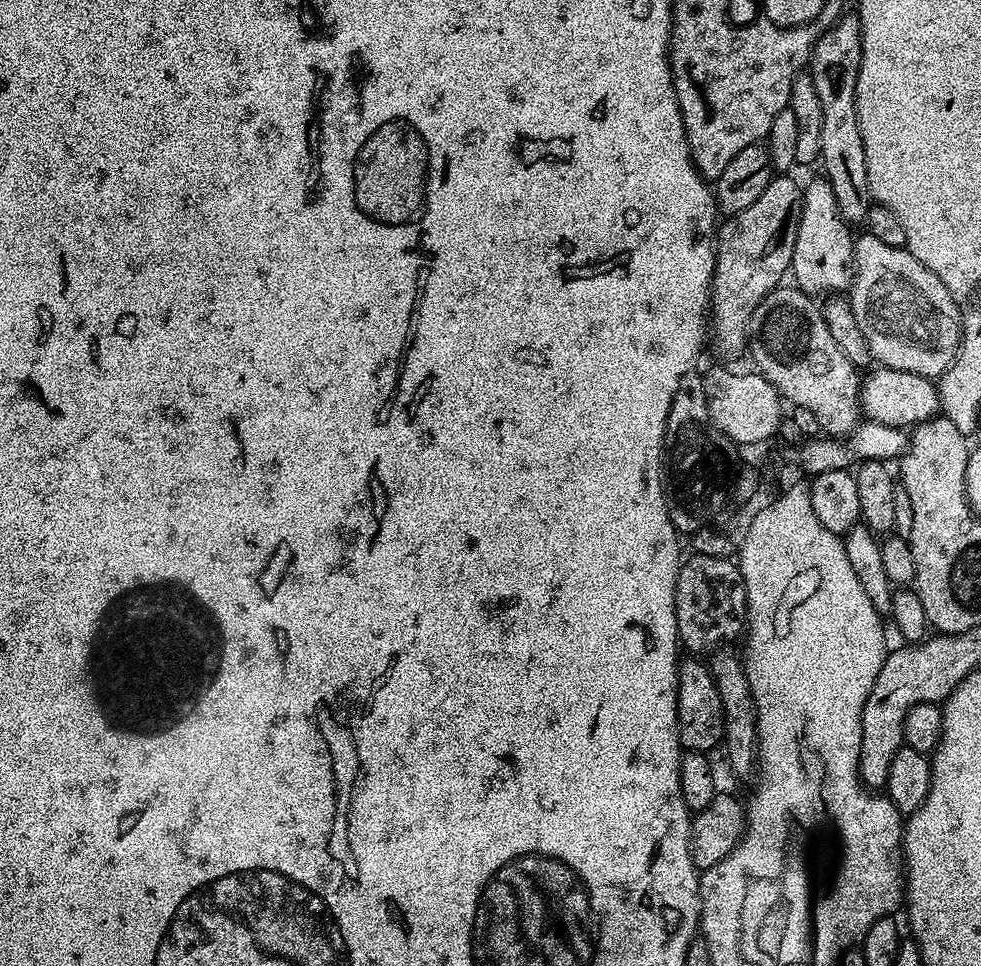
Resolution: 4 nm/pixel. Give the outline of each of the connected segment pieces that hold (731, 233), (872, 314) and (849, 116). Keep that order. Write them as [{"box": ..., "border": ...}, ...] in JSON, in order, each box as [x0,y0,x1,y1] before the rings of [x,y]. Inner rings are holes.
[{"box":[710,175,804,356],"border":[[[773,175],[771,182],[751,206],[738,214],[727,217],[719,225],[714,237],[716,272],[712,275],[712,299],[710,301],[710,344],[720,356],[736,356],[745,351],[748,343],[748,323],[762,298],[781,287],[783,276],[789,275],[794,258],[794,242],[798,238],[798,218],[802,210],[804,194],[801,185],[791,180],[791,175]]]},{"box":[850,234,962,378],"border":[[[871,234],[857,235],[852,249],[852,286],[850,299],[854,318],[858,318],[858,326],[872,351],[873,361],[883,367],[894,370],[906,370],[910,374],[938,378],[954,362],[960,349],[962,331],[962,308],[959,308],[957,297],[946,290],[942,278],[926,266],[907,247],[895,248],[886,246]]]},{"box":[810,15,874,226],"border":[[[841,15],[840,19],[818,37],[812,48],[810,75],[822,105],[822,146],[819,163],[824,164],[823,179],[830,182],[838,210],[849,226],[863,225],[874,201],[868,191],[866,150],[858,126],[856,87],[862,62],[862,30],[859,15]]]}]

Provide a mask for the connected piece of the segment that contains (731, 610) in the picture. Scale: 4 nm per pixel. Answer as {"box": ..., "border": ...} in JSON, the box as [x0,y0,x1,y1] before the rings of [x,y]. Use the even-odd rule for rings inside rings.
{"box":[676,555,748,654],"border":[[[689,555],[681,563],[676,583],[676,621],[680,644],[688,647],[692,654],[712,654],[721,646],[727,645],[727,640],[741,639],[746,628],[748,603],[746,602],[746,586],[740,573],[739,563],[735,559],[726,557],[704,557]]]}

